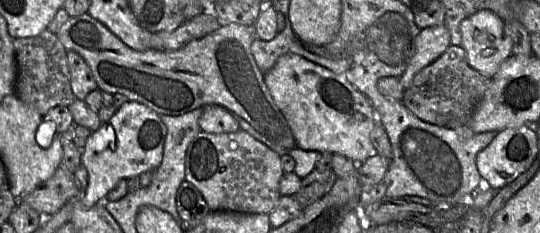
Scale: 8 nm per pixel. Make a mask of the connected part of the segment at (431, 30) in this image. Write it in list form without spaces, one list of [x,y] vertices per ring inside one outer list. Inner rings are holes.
[[[444,24],[424,28],[415,39],[415,49],[405,72],[398,78],[406,90],[414,76],[424,67],[439,58],[450,46],[450,33]]]

